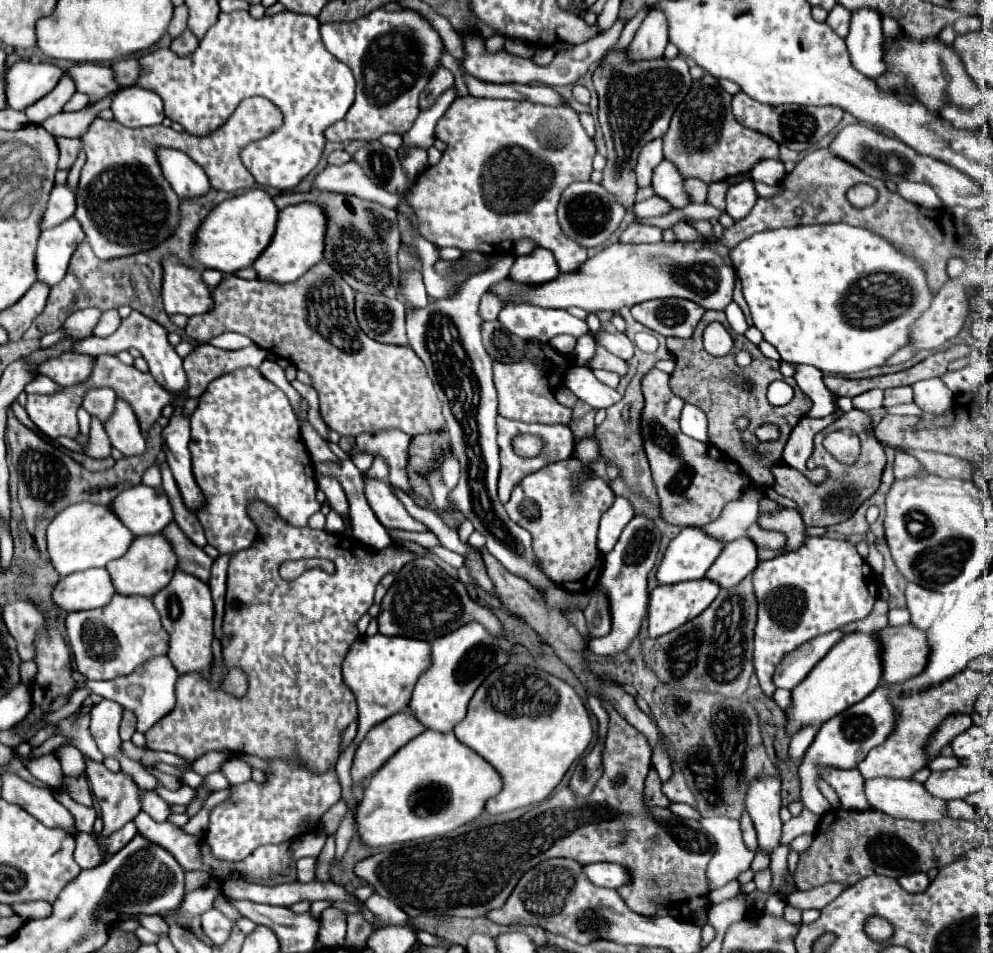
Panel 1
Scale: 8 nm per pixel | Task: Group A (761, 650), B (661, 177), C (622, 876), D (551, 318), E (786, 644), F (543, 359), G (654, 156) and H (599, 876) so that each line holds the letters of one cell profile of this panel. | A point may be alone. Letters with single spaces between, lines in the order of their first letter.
A E
B
C H
D
F
G

